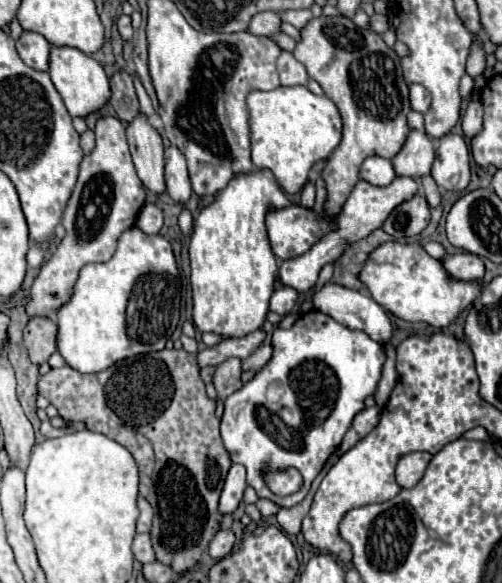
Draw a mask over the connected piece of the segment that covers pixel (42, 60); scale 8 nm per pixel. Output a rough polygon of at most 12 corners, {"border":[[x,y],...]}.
{"border":[[35,32],[17,40],[21,60],[49,70],[49,42]]}

